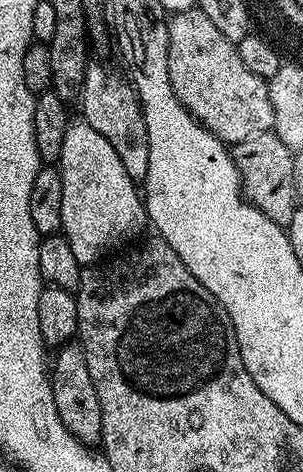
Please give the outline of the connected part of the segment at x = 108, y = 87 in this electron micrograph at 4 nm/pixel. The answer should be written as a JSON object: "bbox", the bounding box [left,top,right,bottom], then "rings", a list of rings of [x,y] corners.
{"bbox":[78,62,150,181],"rings":[[[89,62],[78,104],[84,110],[83,122],[98,129],[98,133],[102,133],[102,137],[114,145],[114,153],[118,153],[122,165],[126,165],[126,173],[130,173],[134,180],[143,181],[150,165],[150,141],[146,137],[146,121],[140,111],[135,86],[127,78],[124,79],[119,79],[104,63]]]}

